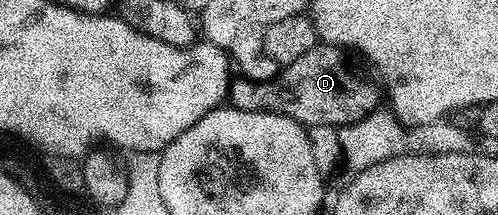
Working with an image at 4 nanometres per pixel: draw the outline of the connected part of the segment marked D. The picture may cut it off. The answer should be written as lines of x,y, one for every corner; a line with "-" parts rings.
317,43
300,58
283,66
277,76
269,81
256,82
241,75
237,76
230,85
231,108
282,115
305,127
318,124
343,127
366,120
370,114
381,108
381,86
359,77
344,62
343,56
345,54
337,46

